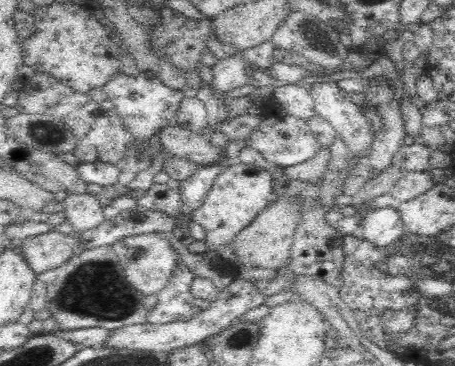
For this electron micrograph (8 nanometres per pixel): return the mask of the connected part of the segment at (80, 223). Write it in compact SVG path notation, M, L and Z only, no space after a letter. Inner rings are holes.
M88 192L69 194L63 203L66 220L74 226L75 235L95 228L105 220L103 216L105 204L101 195Z

